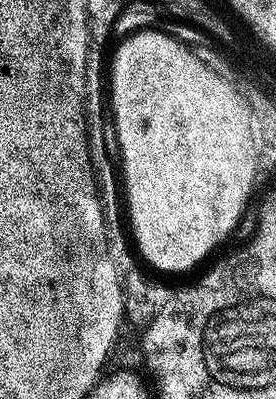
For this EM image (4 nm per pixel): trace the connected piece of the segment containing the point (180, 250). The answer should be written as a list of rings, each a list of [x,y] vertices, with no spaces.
[[[143,29],[127,37],[115,49],[111,57],[111,113],[115,116],[115,137],[119,140],[119,157],[123,160],[123,189],[127,192],[127,217],[131,220],[131,233],[139,253],[155,269],[163,273],[183,273],[199,265],[231,232],[243,217],[243,208],[253,195],[251,183],[251,144],[245,139],[245,111],[237,98],[229,95],[228,83],[215,76],[215,69],[207,66],[191,49],[186,49],[175,37],[158,33],[155,29]]]

